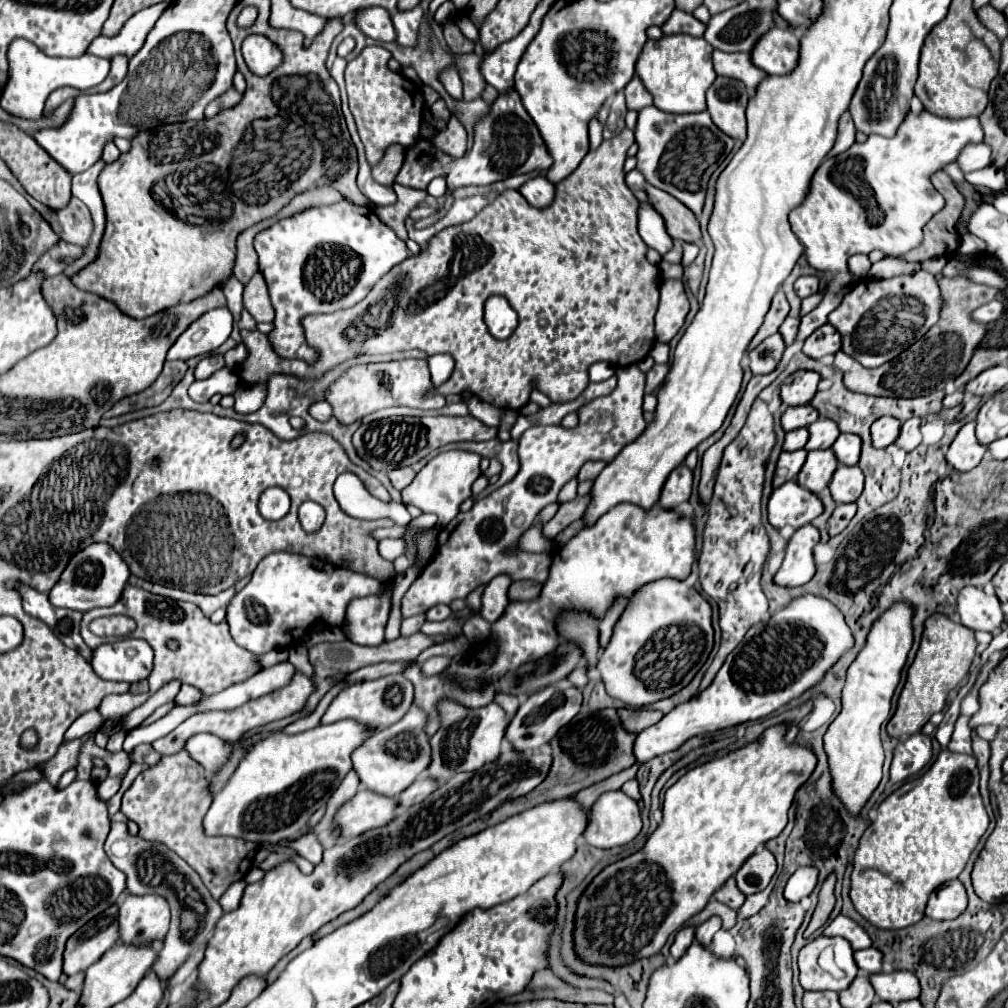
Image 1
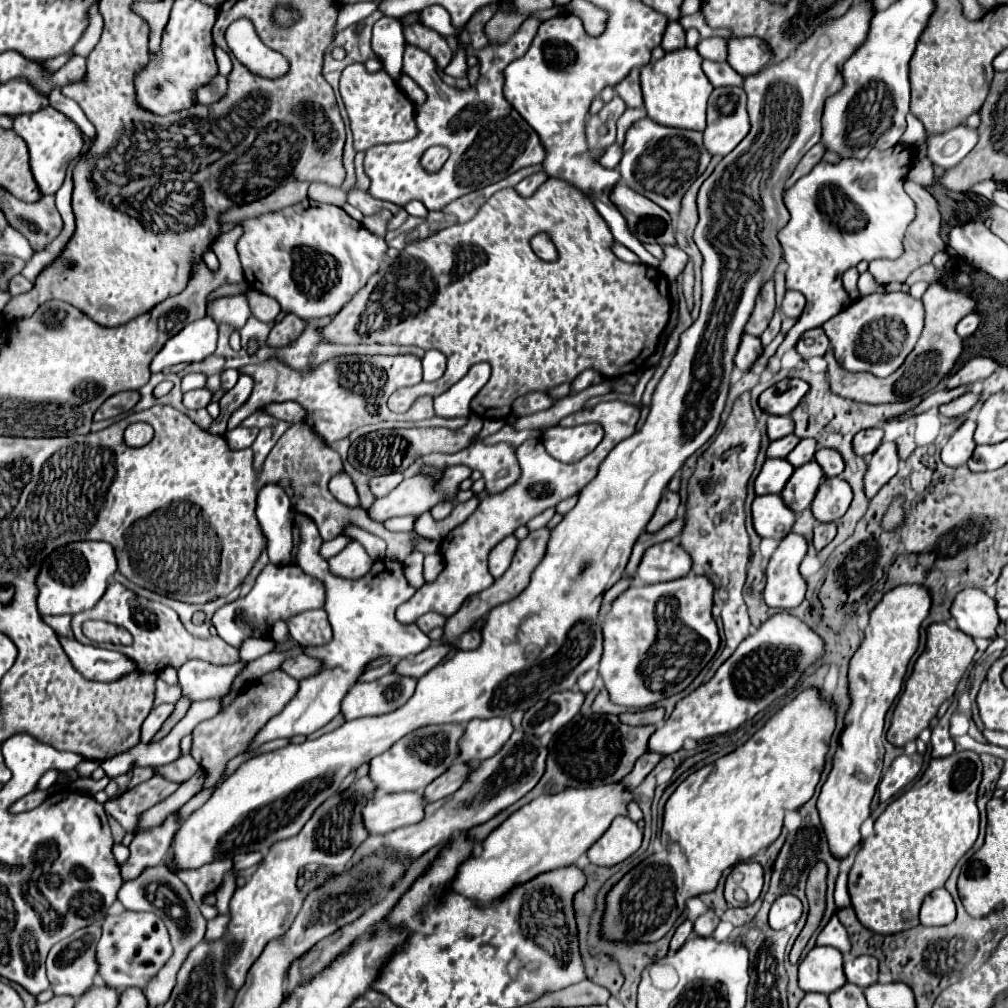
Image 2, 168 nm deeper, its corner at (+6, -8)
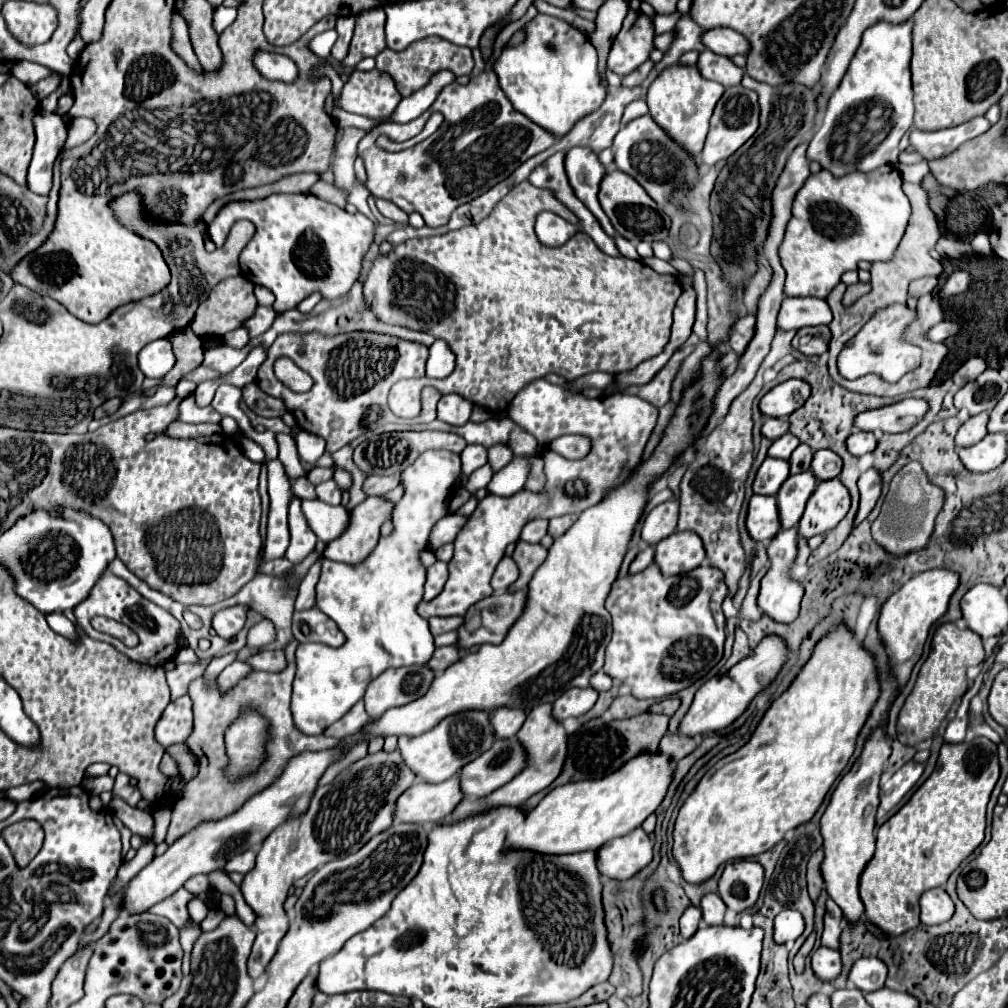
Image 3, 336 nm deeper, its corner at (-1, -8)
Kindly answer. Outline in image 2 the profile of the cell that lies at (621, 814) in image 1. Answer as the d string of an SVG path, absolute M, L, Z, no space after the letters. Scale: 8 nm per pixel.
M615 817L609 829L591 845L587 857L595 865L611 867L631 857L641 847L641 831L629 817Z

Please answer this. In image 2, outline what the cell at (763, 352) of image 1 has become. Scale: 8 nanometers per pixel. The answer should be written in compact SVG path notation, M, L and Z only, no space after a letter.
M745 333L745 337L741 339L741 345L739 345L739 351L735 355L735 365L741 369L741 371L751 371L755 361L763 355L763 345L761 345L761 339L759 337L749 337Z

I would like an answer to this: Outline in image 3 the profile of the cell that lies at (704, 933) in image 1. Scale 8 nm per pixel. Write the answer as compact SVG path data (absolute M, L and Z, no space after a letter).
M718 893L704 895L700 901L700 909L702 909L702 919L706 925L720 925L724 921L726 905Z

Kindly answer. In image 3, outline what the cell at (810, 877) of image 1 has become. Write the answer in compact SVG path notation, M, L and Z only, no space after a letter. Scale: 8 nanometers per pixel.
M794 909L780 913L774 921L774 941L780 945L796 941L802 935L802 931L804 931L804 919Z

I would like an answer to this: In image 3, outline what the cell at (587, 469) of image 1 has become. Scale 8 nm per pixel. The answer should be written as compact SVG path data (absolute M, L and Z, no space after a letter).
M564 515L564 517L550 519L550 523L548 523L548 535L552 539L558 539L560 535L564 535L576 523L576 519L578 519L578 515Z

